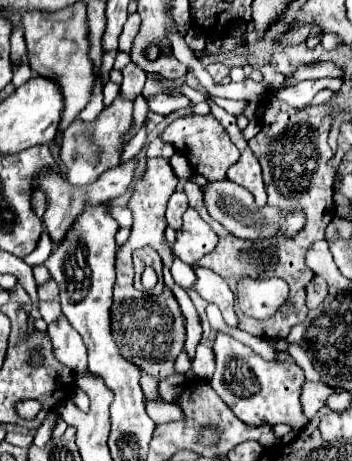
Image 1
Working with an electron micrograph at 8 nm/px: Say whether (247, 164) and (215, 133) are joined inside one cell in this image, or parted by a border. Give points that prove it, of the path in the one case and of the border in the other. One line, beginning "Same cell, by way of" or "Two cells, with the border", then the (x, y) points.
Two cells, with the border (211, 113), (223, 125), (223, 128), (225, 128), (230, 136), (231, 142), (235, 144), (240, 152), (239, 160), (228, 169), (227, 179)

